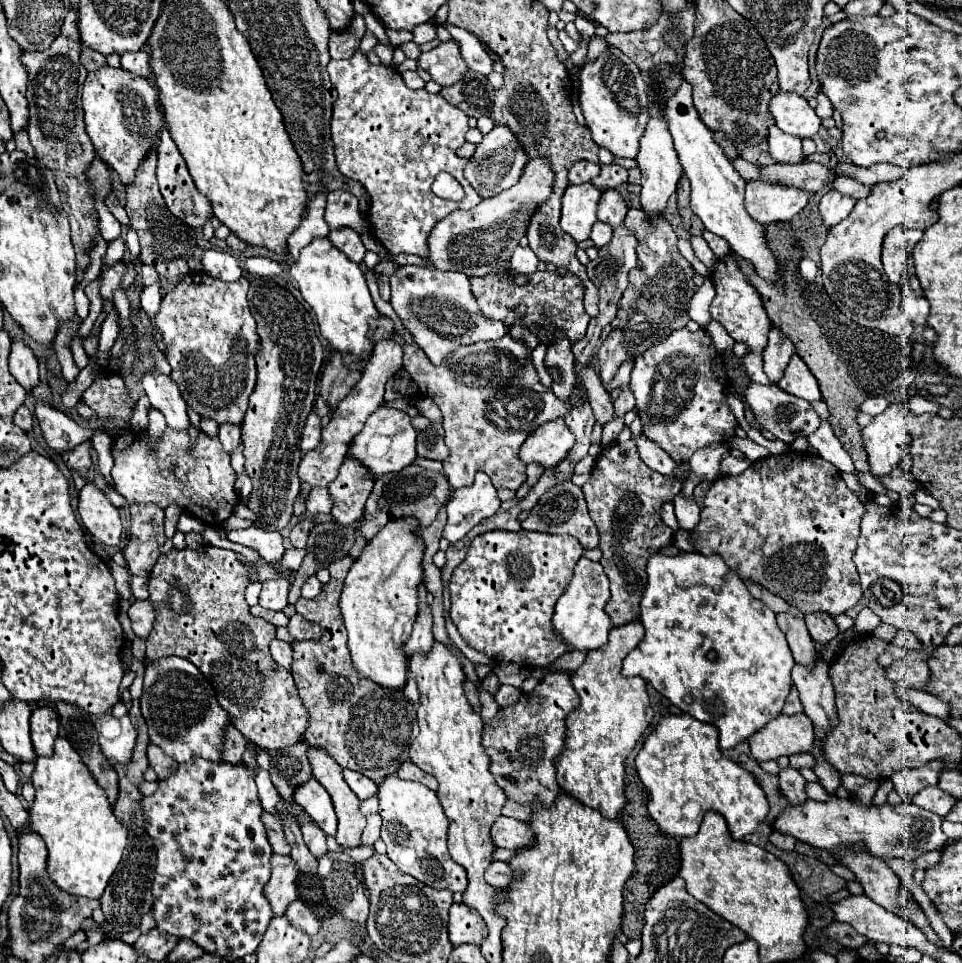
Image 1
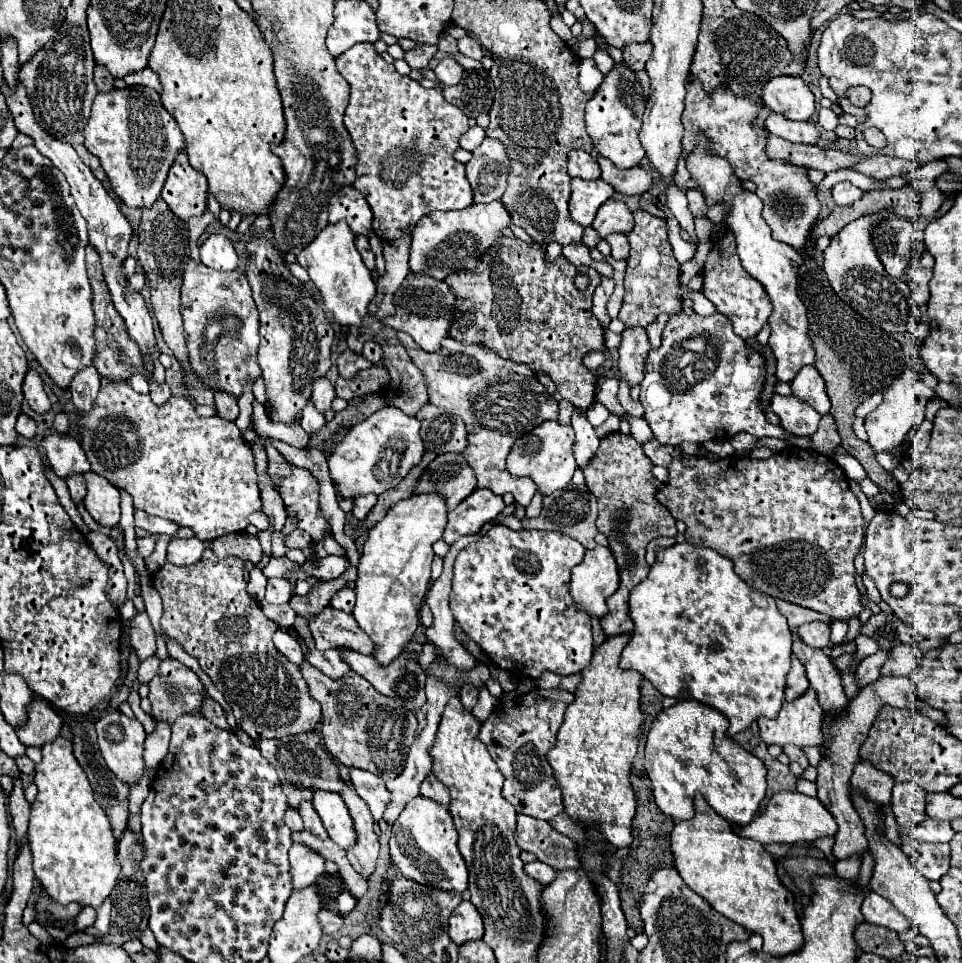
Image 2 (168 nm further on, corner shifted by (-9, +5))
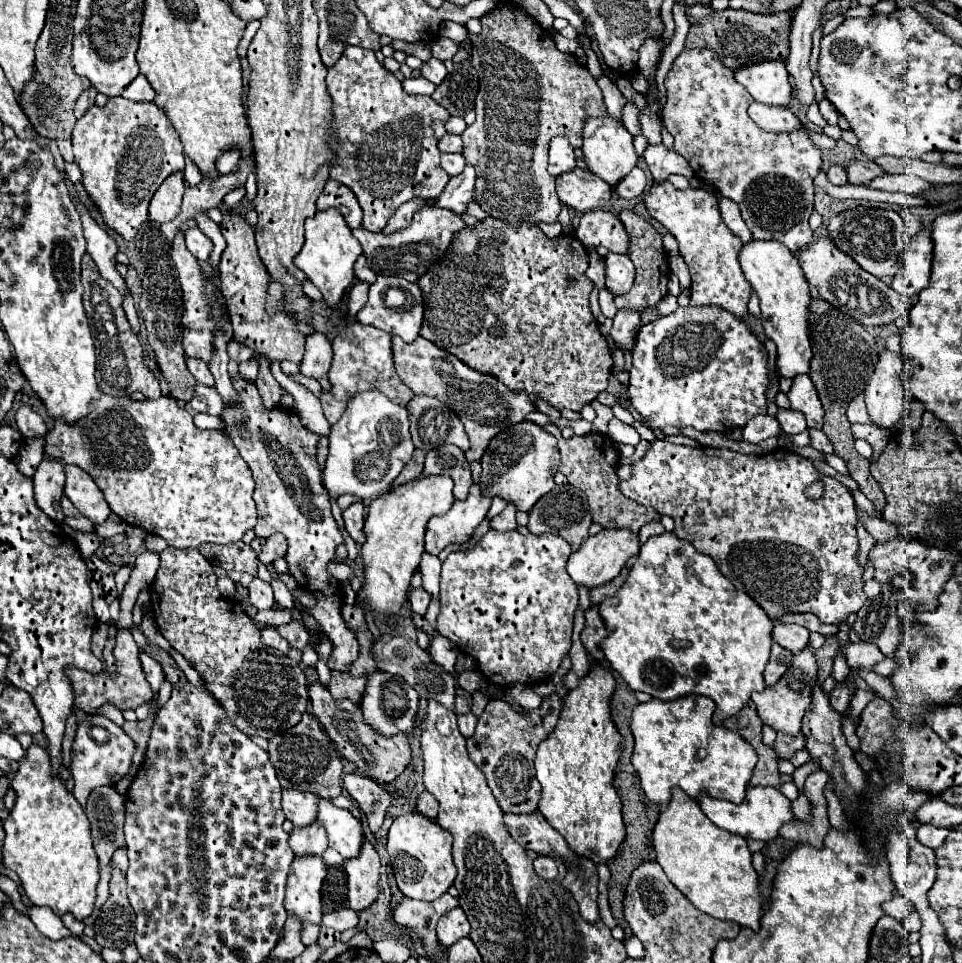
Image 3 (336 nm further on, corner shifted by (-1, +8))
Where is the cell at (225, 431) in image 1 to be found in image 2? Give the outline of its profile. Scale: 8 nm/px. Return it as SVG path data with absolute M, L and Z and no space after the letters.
M215 391L215 407L217 407L217 415L225 421L235 421L237 415L239 415L239 407L237 407L237 401L233 395L229 393L221 393L221 391Z

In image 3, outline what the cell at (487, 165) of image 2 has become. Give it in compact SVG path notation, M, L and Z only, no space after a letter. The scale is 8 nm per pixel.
M465 166L465 170L459 176L449 180L449 184L443 190L443 194L439 196L439 202L435 202L435 206L451 210L453 214L461 216L467 210L467 202L473 200L475 178L477 178L475 168Z

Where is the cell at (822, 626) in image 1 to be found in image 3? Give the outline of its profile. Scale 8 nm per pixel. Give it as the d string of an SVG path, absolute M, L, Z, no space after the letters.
M775 622L775 626L773 626L773 640L781 648L785 648L789 652L799 652L809 642L809 630L803 628L803 626L797 626L797 624Z

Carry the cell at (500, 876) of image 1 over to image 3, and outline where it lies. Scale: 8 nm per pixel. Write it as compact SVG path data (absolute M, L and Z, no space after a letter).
M539 856L535 862L535 870L539 872L539 876L547 878L547 880L555 880L557 878L557 864L553 858L547 858L547 856Z

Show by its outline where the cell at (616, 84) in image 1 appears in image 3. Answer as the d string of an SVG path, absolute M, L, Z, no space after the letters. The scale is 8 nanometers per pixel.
M607 116L607 118L587 118L585 120L583 148L581 150L583 150L583 158L585 158L589 172L597 174L601 180L611 184L613 188L623 176L627 176L637 166L633 136L627 132L627 128L621 122L617 122L611 116Z

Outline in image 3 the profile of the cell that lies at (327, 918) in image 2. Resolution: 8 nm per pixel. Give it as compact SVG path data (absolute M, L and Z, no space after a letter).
M341 908L323 916L323 926L329 926L337 932L345 932L349 928L355 928L357 924L359 924L359 916L351 908Z

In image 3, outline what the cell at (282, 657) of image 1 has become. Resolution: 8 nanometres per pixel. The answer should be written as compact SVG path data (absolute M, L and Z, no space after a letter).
M263 628L263 630L261 630L261 640L263 640L265 646L275 648L275 650L279 650L281 654L287 654L287 652L289 652L287 640L283 640L275 628Z

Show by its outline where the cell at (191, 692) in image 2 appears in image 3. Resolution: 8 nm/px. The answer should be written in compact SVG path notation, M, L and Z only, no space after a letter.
M141 652L141 668L143 668L143 672L147 676L147 682L151 684L153 692L157 692L159 686L161 686L161 682L165 680L165 674L163 674L161 664L155 662L153 658L149 658L145 652Z

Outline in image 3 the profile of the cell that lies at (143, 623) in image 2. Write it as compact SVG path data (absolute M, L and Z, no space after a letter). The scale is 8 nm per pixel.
M119 630L117 646L113 648L113 656L115 656L115 666L117 666L115 676L111 676L107 670L103 674L91 674L75 666L67 666L67 678L71 678L77 710L83 710L85 714L97 714L97 710L103 704L113 704L115 708L123 712L123 710L135 710L137 706L147 704L153 698L153 690L149 682L145 680L145 674L139 662L139 646L135 644L129 630Z

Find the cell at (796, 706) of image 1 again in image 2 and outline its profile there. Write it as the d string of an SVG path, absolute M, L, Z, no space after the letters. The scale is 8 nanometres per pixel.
M793 655L791 661L791 671L787 675L787 689L785 689L785 701L795 701L803 691L809 689L809 681L805 675L805 669L801 665L801 661Z

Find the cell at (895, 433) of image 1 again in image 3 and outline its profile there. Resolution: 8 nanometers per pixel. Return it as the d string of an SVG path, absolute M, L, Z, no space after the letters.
M889 350L881 352L875 372L863 392L867 412L879 428L891 428L905 416L907 398L901 374L903 374L903 358Z

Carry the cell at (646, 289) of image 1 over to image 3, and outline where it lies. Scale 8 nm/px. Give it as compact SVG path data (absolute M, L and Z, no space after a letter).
M623 210L619 214L619 220L623 222L623 226L627 230L627 236L629 236L629 242L631 242L629 256L631 256L631 262L635 264L637 276L635 276L633 288L627 294L615 298L615 306L617 308L631 308L631 310L641 312L647 306L655 306L667 294L667 282L669 282L669 272L671 272L669 262L667 262L667 252L663 248L661 234L647 220L637 216L633 210Z

